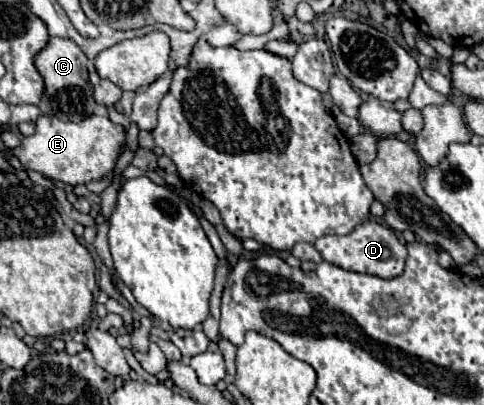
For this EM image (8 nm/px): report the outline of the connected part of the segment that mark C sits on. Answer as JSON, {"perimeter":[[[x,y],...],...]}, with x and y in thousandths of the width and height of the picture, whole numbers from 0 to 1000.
{"perimeter":[[[105,91],[97,111],[85,121],[85,131],[72,136],[72,165],[93,200],[93,235],[81,254],[85,279],[134,299],[167,299],[196,279],[192,210],[184,205],[180,180],[180,141],[147,96]]]}

